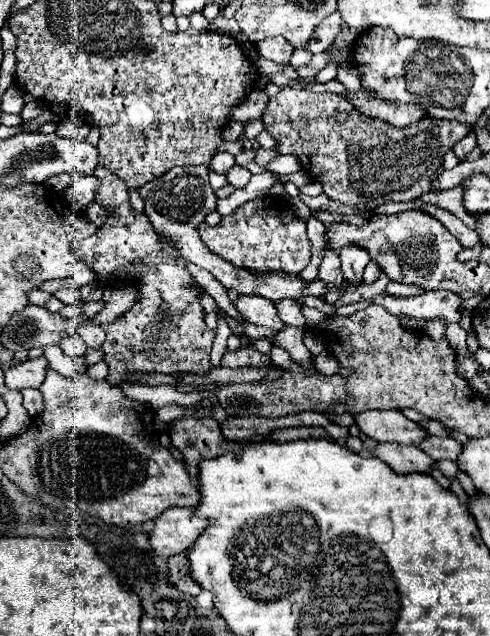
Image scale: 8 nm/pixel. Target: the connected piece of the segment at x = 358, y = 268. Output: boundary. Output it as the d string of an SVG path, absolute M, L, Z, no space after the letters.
M344 247L344 251L340 251L340 261L342 261L342 275L348 281L348 285L358 287L362 283L364 269L370 263L368 253L360 251L360 247Z

